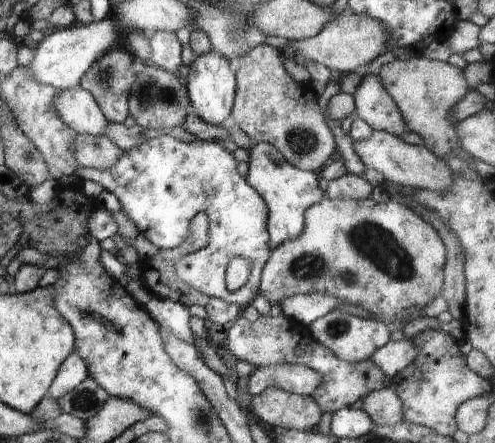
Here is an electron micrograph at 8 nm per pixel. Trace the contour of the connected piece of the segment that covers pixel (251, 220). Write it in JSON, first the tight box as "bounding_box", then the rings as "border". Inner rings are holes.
{"bounding_box":[76,136,271,309],"border":[[[159,136],[146,139],[140,145],[134,146],[119,159],[110,170],[94,170],[78,168],[76,176],[83,180],[97,181],[102,187],[114,193],[121,203],[122,211],[134,222],[139,233],[143,233],[148,241],[162,250],[171,250],[186,241],[190,235],[190,221],[200,211],[204,211],[209,219],[209,241],[204,249],[182,256],[176,265],[179,278],[187,281],[193,289],[203,294],[235,303],[242,309],[253,303],[260,293],[261,273],[271,254],[269,233],[267,230],[268,208],[258,192],[250,187],[245,177],[238,174],[238,162],[231,152],[223,149],[218,141],[206,143],[202,140],[194,142],[177,141],[171,136]],[[236,256],[252,260],[251,274],[248,281],[237,289],[230,291],[225,282],[225,271],[228,262]]]}

